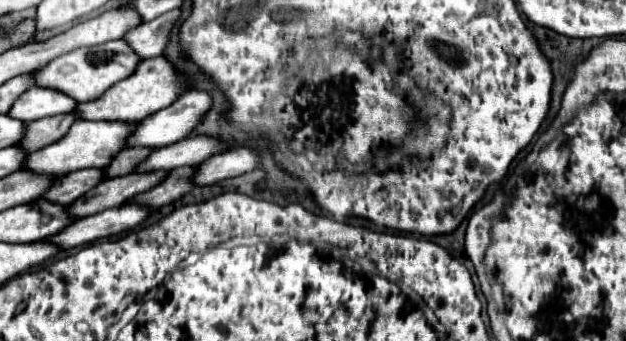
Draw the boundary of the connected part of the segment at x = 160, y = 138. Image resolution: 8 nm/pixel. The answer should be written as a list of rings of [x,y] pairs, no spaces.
[[[199,90],[183,92],[171,106],[167,106],[163,110],[157,110],[151,116],[137,122],[133,126],[133,132],[125,140],[125,144],[127,144],[127,148],[135,148],[135,146],[163,148],[163,146],[169,146],[169,144],[173,144],[177,140],[183,140],[183,138],[187,138],[191,134],[191,130],[197,126],[199,118],[209,110],[209,106],[211,106],[211,98],[209,98],[207,92],[199,92]]]

